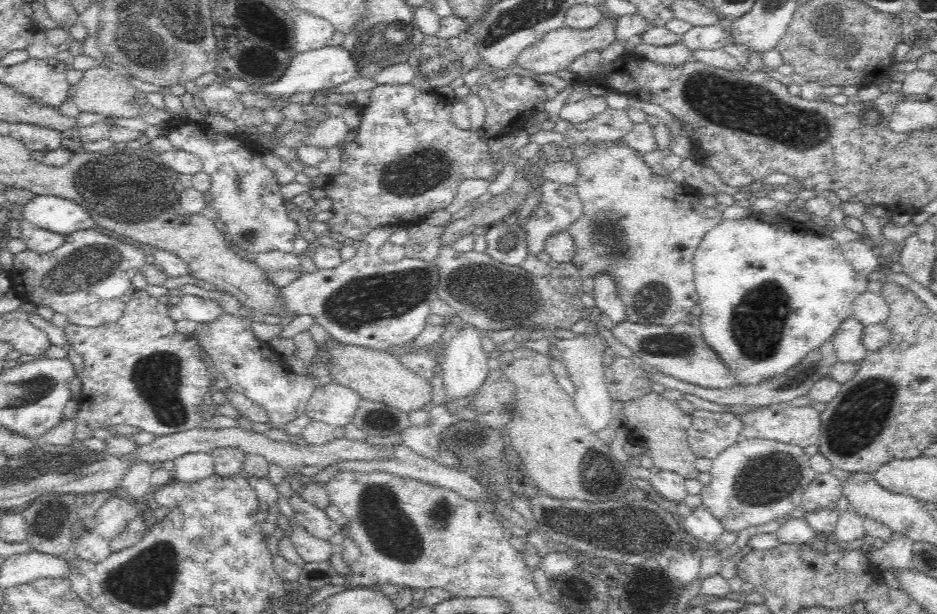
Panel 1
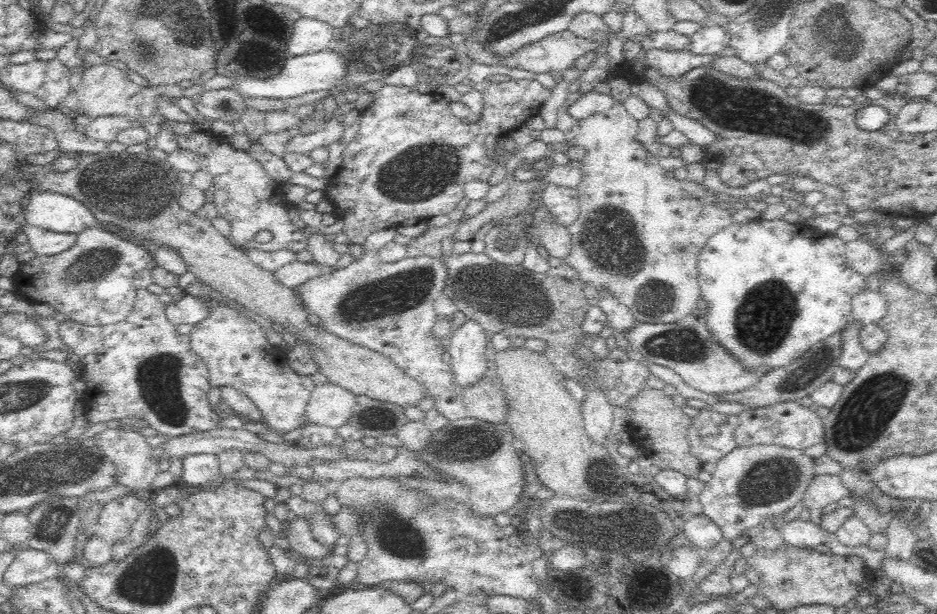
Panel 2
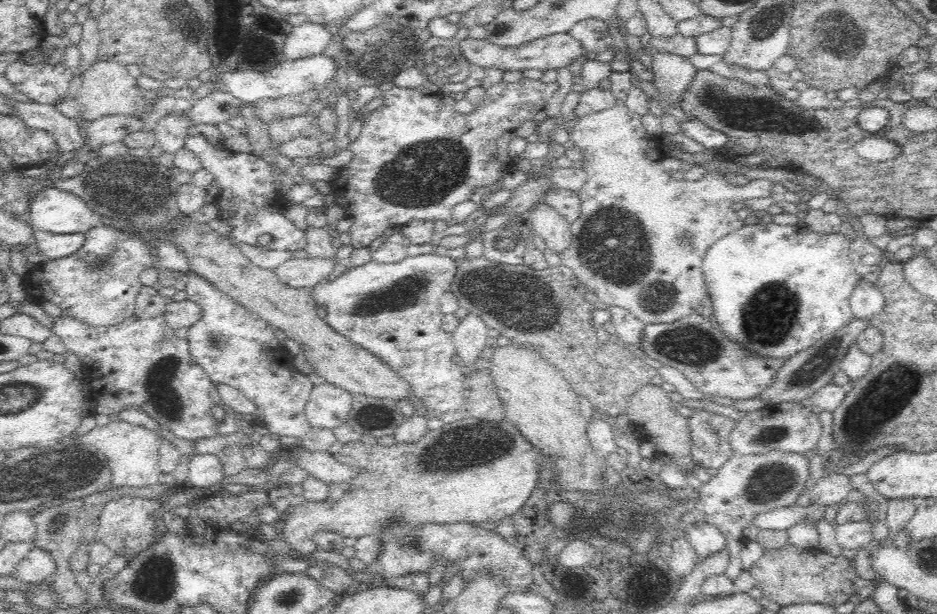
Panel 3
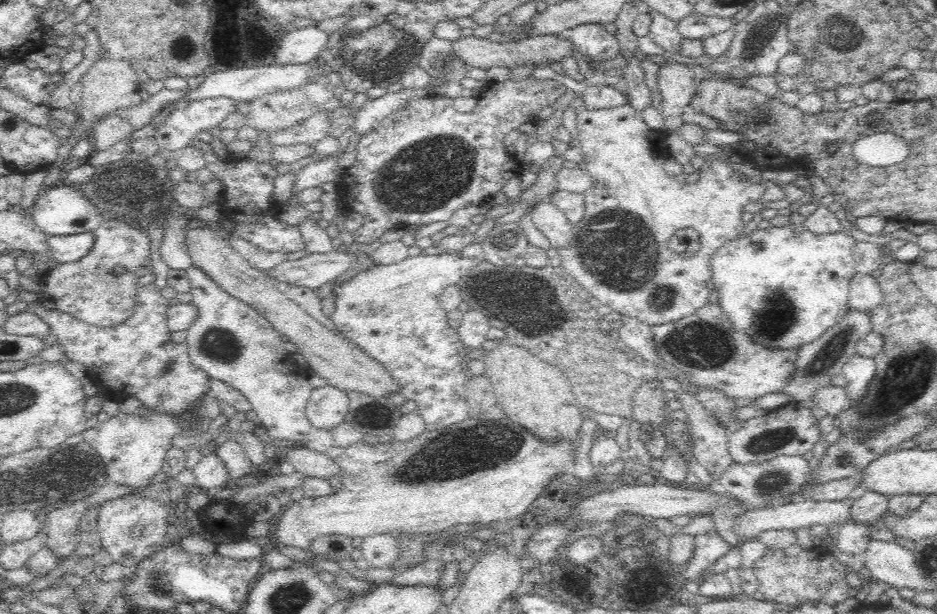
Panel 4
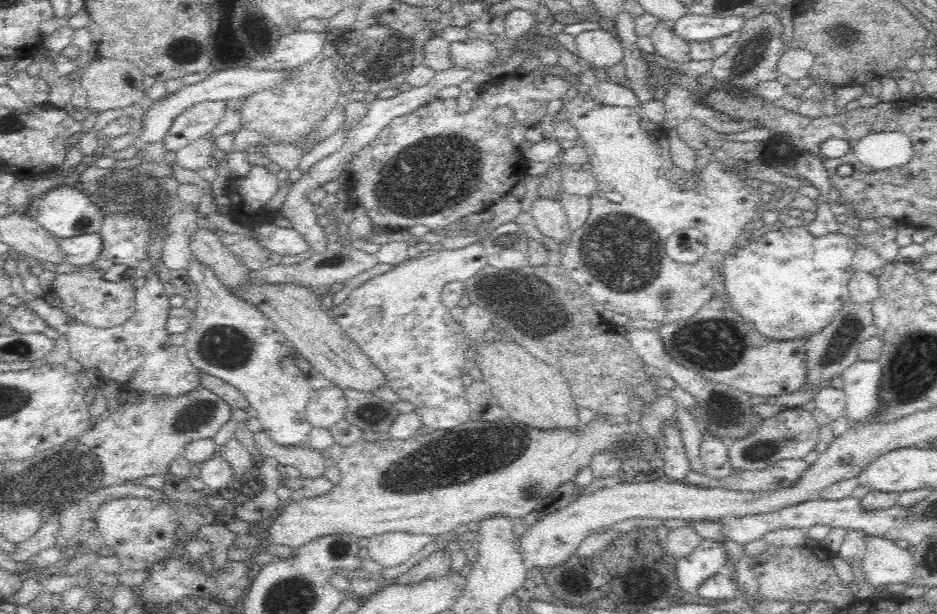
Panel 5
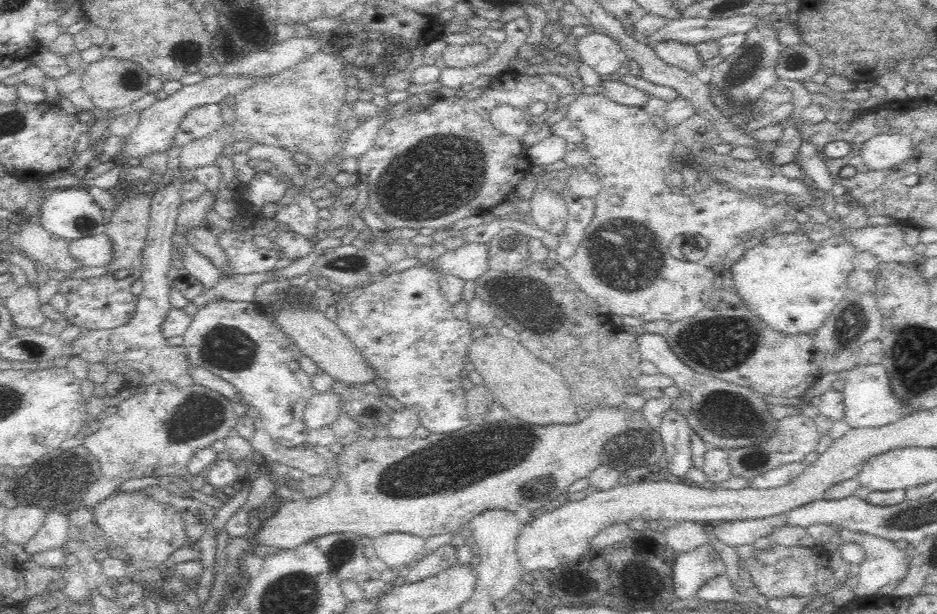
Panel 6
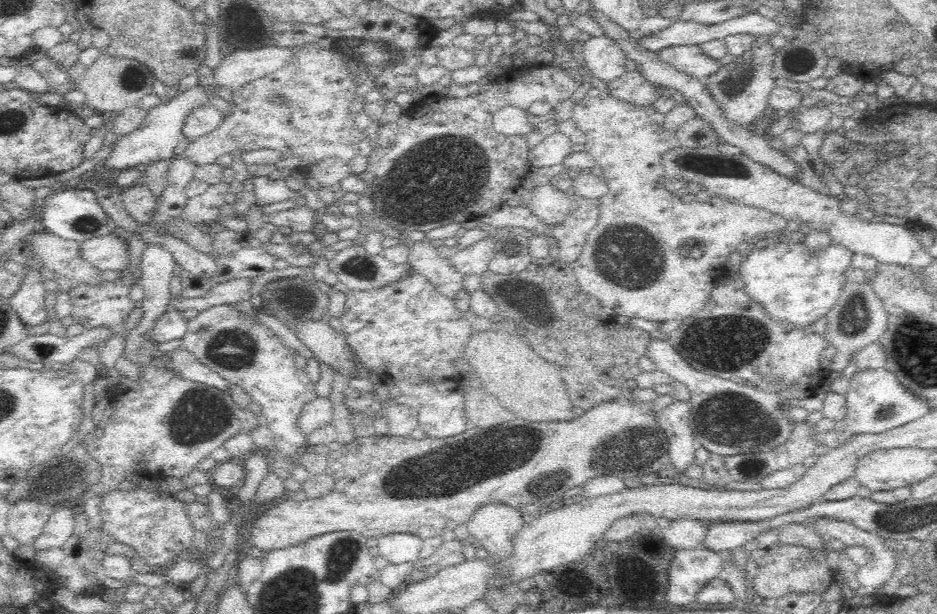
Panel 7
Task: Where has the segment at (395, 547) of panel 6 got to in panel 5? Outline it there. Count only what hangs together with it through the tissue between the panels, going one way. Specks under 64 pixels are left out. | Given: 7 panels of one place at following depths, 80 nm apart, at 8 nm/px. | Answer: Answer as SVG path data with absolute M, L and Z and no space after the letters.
M387 532L370 538L368 550L370 550L372 560L390 568L390 566L402 565L406 560L410 560L416 552L420 552L431 540L431 536L424 534Z

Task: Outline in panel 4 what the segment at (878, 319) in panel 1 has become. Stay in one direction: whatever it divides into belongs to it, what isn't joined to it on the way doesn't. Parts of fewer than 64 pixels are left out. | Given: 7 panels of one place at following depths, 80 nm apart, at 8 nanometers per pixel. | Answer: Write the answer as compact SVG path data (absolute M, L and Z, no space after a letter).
M855 273L850 280L849 308L872 311L882 301L882 291L877 279L871 275Z

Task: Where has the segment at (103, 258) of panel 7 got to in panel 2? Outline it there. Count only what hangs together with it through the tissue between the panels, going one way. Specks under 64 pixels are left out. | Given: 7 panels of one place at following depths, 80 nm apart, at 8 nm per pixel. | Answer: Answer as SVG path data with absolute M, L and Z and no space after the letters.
M24 223L23 232L32 251L40 256L54 256L70 250L77 241L78 234L60 234Z

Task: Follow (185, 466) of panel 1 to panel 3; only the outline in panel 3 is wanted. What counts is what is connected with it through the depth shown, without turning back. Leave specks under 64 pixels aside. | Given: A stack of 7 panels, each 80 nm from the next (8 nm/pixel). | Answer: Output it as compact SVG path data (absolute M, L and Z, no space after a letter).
M200 454L188 464L187 485L198 489L209 489L220 484L226 477L224 466L214 454Z

